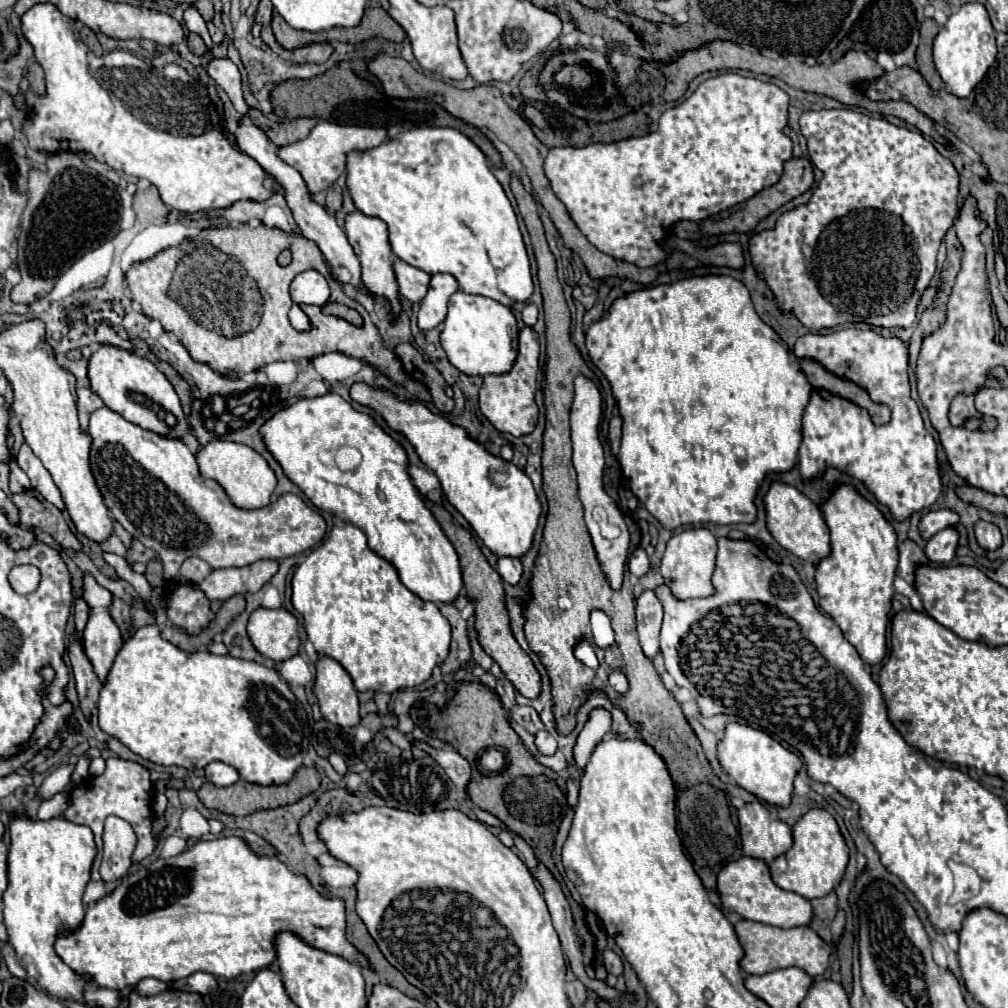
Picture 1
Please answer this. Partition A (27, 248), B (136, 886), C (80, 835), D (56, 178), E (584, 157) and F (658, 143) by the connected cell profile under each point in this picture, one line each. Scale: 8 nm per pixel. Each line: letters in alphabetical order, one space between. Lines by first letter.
A D
B
C
E F

